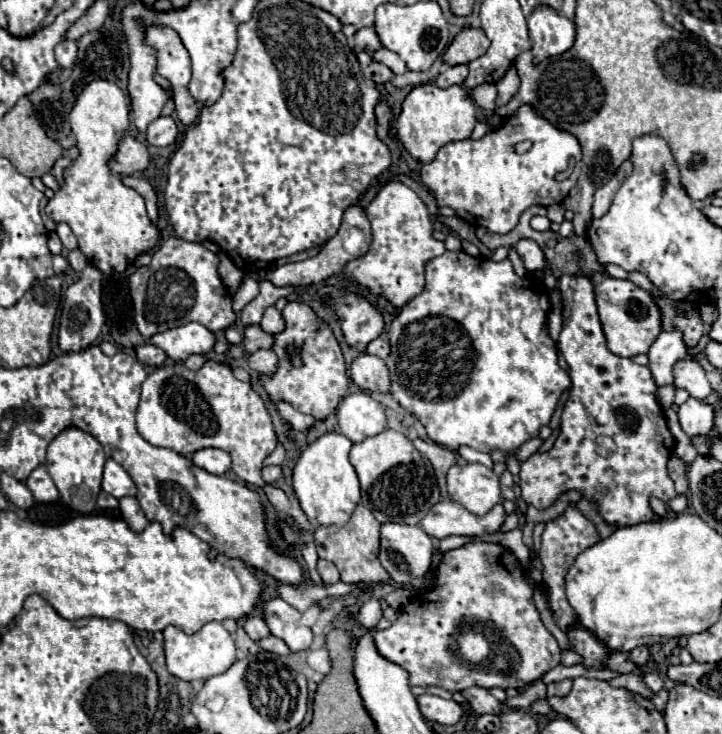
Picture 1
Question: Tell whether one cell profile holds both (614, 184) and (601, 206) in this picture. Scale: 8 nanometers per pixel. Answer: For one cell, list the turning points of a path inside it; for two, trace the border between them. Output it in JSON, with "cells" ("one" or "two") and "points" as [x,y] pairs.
{"cells":"one","points":[[607,195]]}

